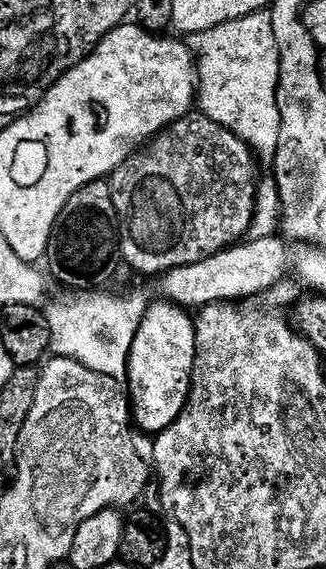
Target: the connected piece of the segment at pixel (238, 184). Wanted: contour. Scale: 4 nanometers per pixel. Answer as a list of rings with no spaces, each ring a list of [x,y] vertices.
[[[178,119],[170,127],[163,128],[109,176],[113,205],[119,218],[122,262],[143,275],[159,277],[165,271],[205,261],[205,257],[213,257],[226,247],[234,247],[246,236],[254,219],[256,188],[261,178],[260,172],[255,172],[255,152],[229,129],[211,123],[210,135],[203,131],[204,120],[194,119]]]

